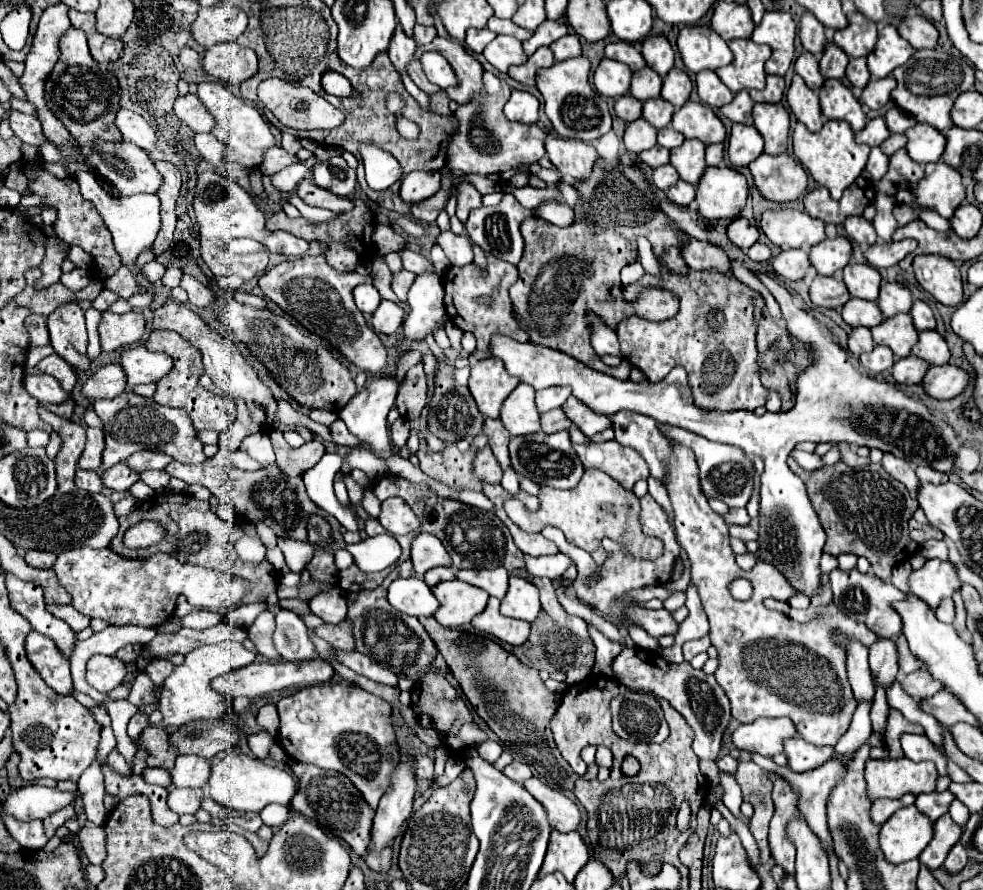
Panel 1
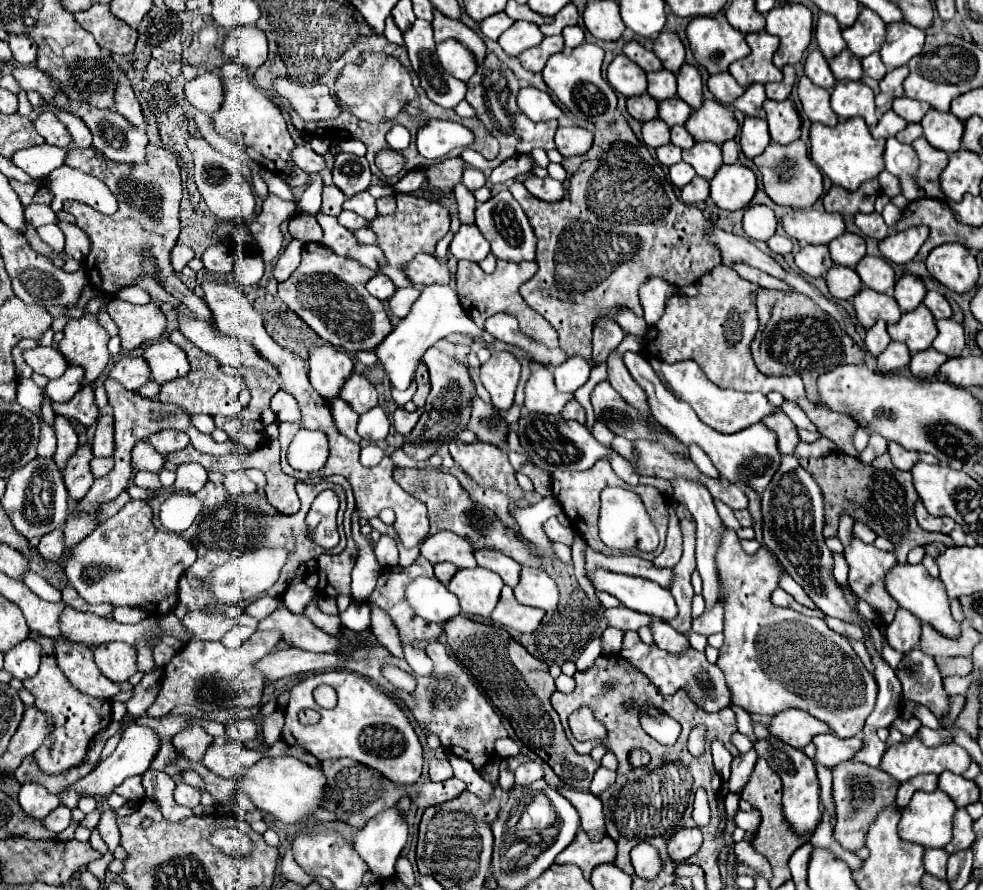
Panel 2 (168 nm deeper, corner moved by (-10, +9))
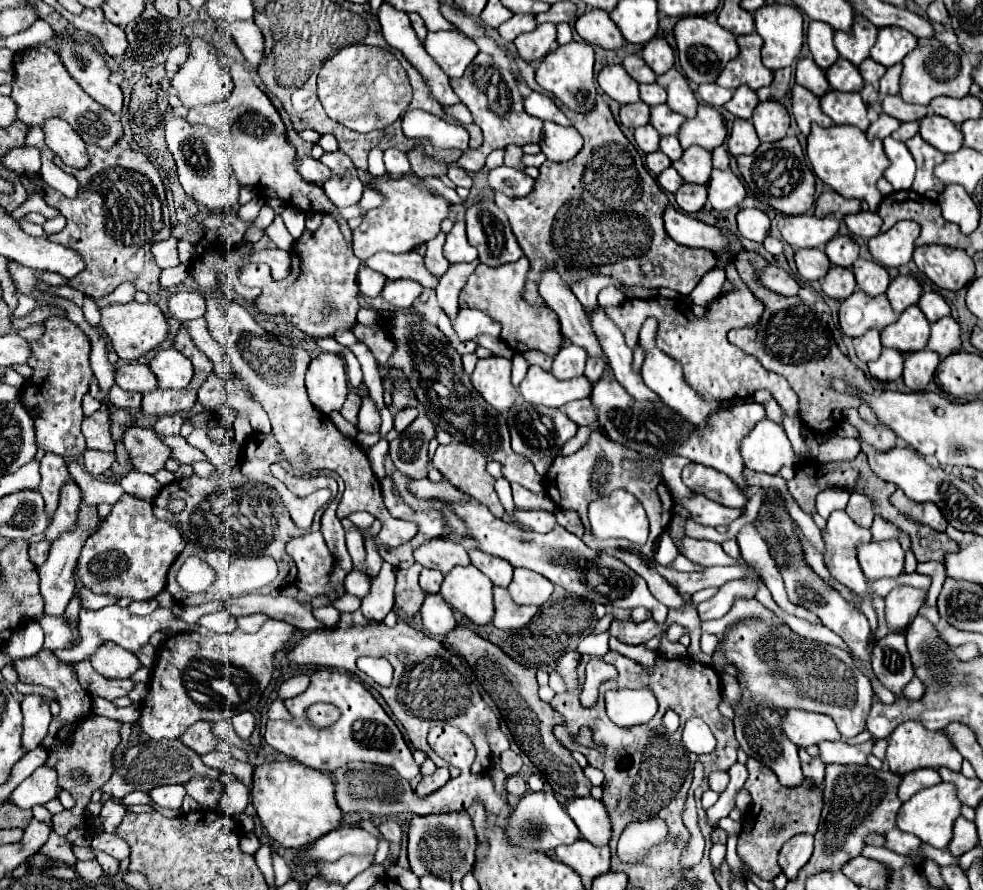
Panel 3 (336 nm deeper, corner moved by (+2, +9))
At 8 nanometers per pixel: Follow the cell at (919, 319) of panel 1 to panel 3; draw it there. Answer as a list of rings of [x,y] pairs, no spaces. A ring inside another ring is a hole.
[[[924,292],[920,296],[918,308],[924,312],[924,316],[928,318],[928,322],[936,322],[936,320],[940,320],[944,316],[950,316],[950,306],[936,292]]]

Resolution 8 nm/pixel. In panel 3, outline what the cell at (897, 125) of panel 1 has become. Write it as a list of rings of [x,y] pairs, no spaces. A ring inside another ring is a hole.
[[[886,96],[882,100],[882,112],[900,122],[916,122],[928,114],[928,108],[918,104],[906,104],[900,96]]]

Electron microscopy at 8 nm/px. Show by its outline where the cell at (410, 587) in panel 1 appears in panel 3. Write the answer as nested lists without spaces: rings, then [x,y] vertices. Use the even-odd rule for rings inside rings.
[[[426,594],[420,614],[422,614],[422,624],[426,632],[436,638],[444,638],[458,624],[452,608],[444,602],[440,594]]]

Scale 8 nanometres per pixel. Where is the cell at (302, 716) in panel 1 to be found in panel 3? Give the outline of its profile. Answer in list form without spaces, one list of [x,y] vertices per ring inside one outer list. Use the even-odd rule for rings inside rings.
[[[328,668],[316,670],[310,676],[308,690],[290,700],[284,700],[284,704],[294,716],[294,722],[268,722],[264,738],[274,750],[298,760],[300,764],[316,768],[320,772],[332,772],[342,764],[362,760],[380,766],[390,766],[406,780],[412,780],[420,772],[420,766],[414,762],[412,752],[406,746],[398,726],[392,722],[392,718],[372,698],[372,694],[362,686],[362,682],[356,676]],[[316,702],[334,704],[340,710],[338,722],[334,722],[328,728],[314,726],[308,720],[306,710]]]

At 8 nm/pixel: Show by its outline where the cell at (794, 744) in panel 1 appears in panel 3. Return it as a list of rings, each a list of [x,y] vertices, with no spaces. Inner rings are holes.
[[[844,740],[838,742],[820,742],[818,756],[824,764],[866,764],[866,756],[870,754],[874,740],[864,744],[846,744]]]

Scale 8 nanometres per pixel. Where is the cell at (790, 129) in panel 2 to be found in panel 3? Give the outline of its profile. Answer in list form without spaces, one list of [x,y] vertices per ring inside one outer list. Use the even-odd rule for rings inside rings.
[[[768,100],[768,102],[760,102],[754,108],[752,124],[756,126],[760,142],[776,142],[786,136],[790,126],[790,116],[780,102]]]

